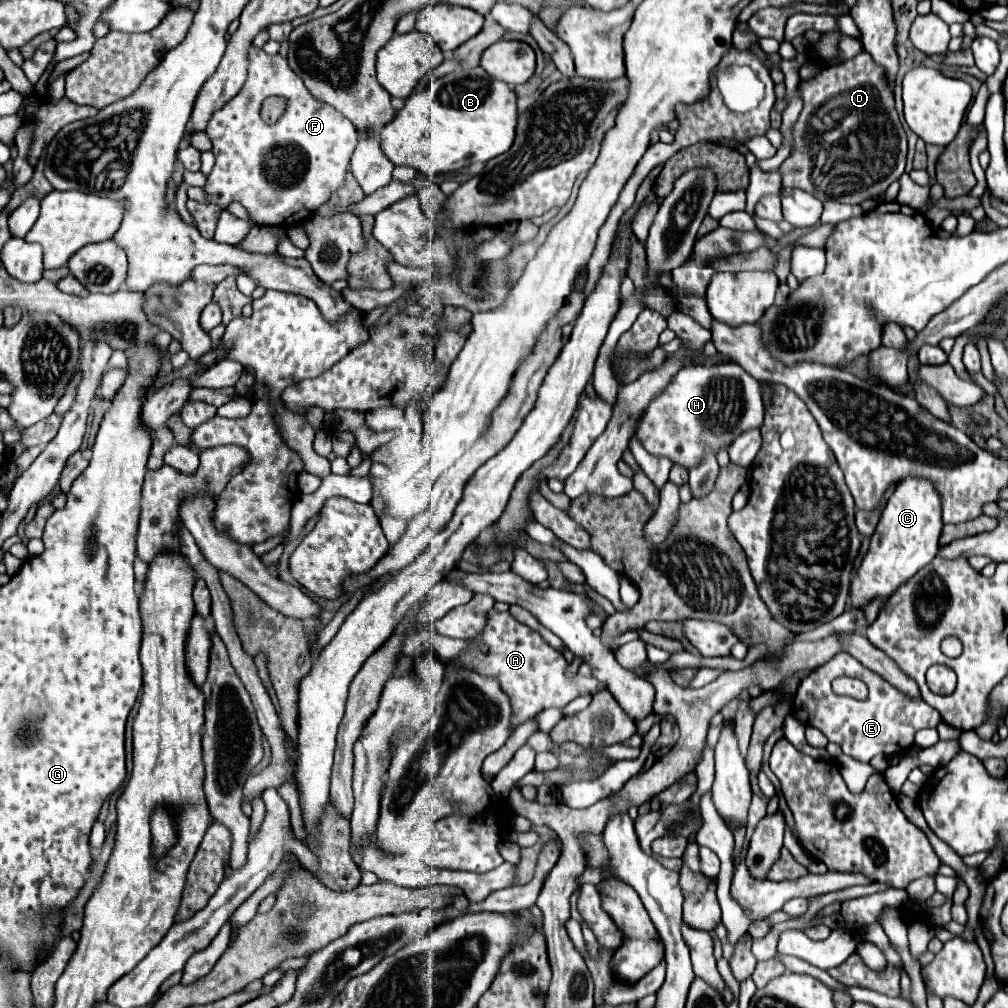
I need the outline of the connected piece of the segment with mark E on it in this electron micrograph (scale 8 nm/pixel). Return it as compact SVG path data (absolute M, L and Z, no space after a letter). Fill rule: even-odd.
M843 652L837 654L833 660L817 668L811 676L807 676L793 702L793 716L807 726L819 728L829 742L835 742L841 746L843 754L853 756L861 762L869 762L875 754L893 756L901 754L901 750L909 750L913 744L913 736L921 728L935 728L941 722L939 712L935 708L927 706L923 700L911 700L909 696L903 696L891 688L889 682L885 682L881 676L875 676L875 672L863 668L851 654ZM839 676L851 676L859 678L869 686L869 700L859 702L847 696L839 696L831 690L831 682Z

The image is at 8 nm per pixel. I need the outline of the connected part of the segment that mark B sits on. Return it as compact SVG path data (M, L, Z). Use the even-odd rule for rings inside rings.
M481 66L475 68L457 68L451 74L445 74L431 82L427 88L411 94L405 100L403 110L397 112L395 120L381 128L381 148L385 156L395 166L411 166L425 176L433 178L443 172L455 172L471 162L487 162L503 152L507 152L515 138L517 126L517 104L515 92L501 80L489 76Z

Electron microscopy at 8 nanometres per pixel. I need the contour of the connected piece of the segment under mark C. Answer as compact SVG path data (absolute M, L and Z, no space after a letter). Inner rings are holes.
M907 476L897 484L897 490L889 498L883 516L871 536L869 552L863 558L861 568L851 584L853 608L865 608L873 598L887 600L903 582L927 566L939 552L939 534L943 528L941 496L929 478Z

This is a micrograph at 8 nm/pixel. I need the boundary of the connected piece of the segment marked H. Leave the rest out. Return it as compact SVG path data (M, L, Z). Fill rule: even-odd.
M737 364L687 366L671 380L669 388L649 404L635 434L649 454L665 456L673 460L673 464L691 468L699 464L705 446L713 452L727 448L741 432L759 428L763 414L761 384Z

